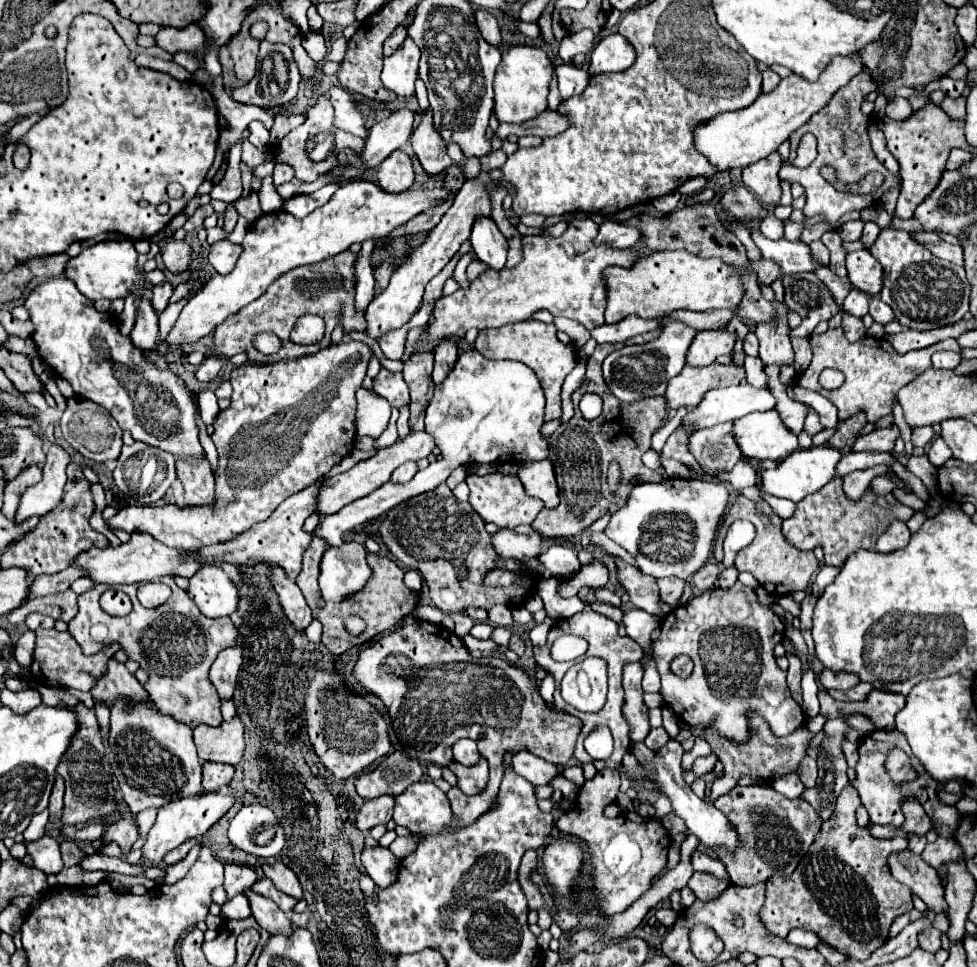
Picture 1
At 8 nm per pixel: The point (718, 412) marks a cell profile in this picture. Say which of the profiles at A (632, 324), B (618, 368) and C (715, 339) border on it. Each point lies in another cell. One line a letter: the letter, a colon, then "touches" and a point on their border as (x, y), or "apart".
A: apart
B: apart
C: apart

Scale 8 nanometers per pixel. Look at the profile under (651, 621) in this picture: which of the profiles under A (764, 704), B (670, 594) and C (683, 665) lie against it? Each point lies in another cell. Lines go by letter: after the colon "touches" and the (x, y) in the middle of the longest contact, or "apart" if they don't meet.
A: touches (653, 649)
B: apart
C: apart

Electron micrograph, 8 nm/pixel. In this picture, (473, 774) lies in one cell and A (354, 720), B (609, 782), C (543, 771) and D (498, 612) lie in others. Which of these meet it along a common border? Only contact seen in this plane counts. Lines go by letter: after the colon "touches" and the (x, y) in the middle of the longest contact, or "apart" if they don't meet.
A: apart
B: apart
C: apart
D: apart

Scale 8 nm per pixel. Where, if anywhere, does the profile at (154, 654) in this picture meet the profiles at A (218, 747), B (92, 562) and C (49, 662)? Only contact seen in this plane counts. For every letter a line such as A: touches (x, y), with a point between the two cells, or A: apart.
A: touches (208, 725)
B: touches (127, 584)
C: touches (93, 653)

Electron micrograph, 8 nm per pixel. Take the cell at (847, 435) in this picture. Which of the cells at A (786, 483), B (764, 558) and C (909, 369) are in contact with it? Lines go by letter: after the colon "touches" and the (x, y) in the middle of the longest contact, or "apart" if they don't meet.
A: touches (833, 447)
B: apart
C: touches (855, 413)

